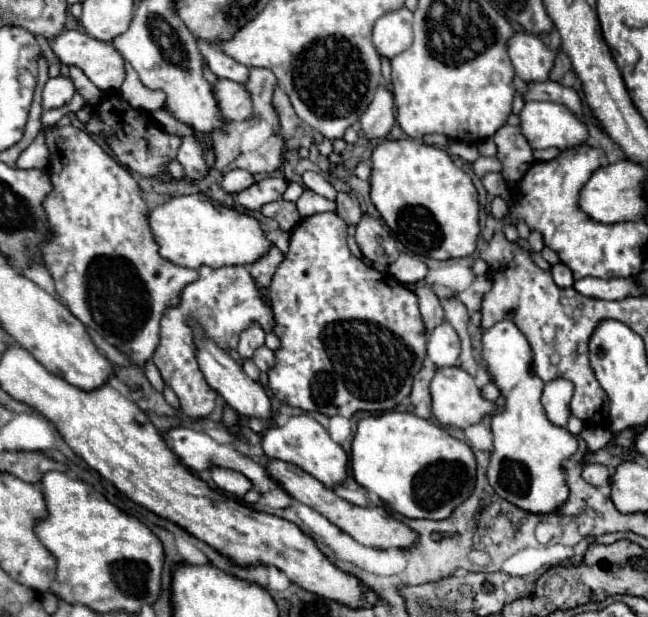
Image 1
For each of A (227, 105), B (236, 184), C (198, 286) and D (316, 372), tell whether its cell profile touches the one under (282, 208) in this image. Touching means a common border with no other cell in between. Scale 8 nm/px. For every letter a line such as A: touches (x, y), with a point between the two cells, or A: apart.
A: apart
B: apart
C: apart
D: touches (296, 225)

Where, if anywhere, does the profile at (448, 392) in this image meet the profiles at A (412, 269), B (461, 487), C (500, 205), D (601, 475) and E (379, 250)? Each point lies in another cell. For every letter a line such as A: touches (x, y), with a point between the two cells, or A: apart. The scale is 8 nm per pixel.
A: apart
B: touches (438, 423)
C: apart
D: apart
E: apart

